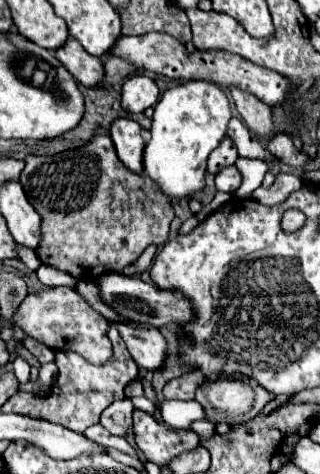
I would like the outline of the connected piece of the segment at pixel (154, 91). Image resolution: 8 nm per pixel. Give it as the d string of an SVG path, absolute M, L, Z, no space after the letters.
M136 74L130 80L126 80L122 86L122 108L126 112L138 114L154 106L158 102L158 96L160 90L156 82L144 74Z

